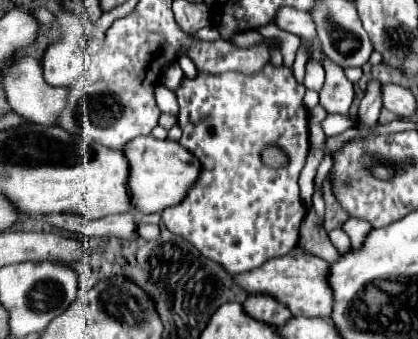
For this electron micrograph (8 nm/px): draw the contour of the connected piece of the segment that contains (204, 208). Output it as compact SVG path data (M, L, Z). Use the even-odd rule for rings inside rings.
M267 64L255 76L219 74L219 78L211 78L211 74L197 74L195 80L185 78L175 94L181 108L177 122L183 130L179 142L199 158L201 174L179 206L163 210L167 230L187 238L205 258L223 264L231 274L249 272L271 258L289 254L297 244L299 224L305 216L297 186L299 172L309 152L307 110L303 104L305 86L295 80L289 68ZM271 144L277 144L287 154L287 166L271 168L261 160L263 150Z

